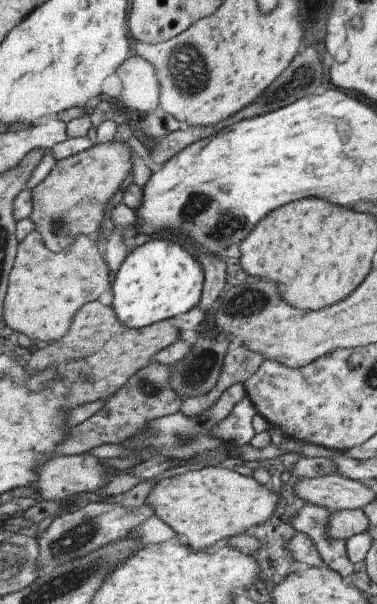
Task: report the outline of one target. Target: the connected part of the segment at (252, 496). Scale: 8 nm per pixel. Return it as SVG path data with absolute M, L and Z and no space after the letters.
M203 466L200 470L156 478L144 504L173 532L185 536L185 544L193 551L200 551L219 540L245 534L251 527L269 519L278 503L276 494L276 487L269 490L253 477L218 466Z

